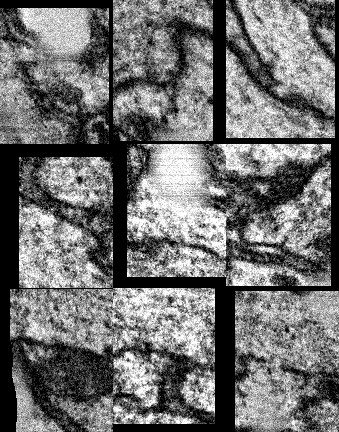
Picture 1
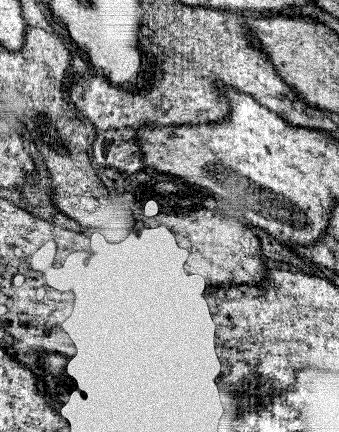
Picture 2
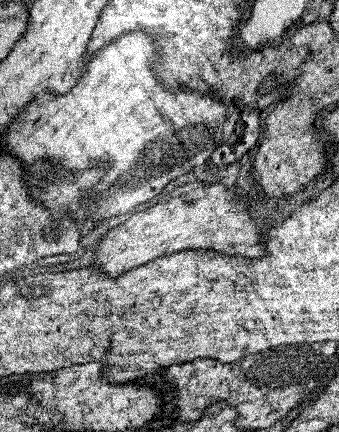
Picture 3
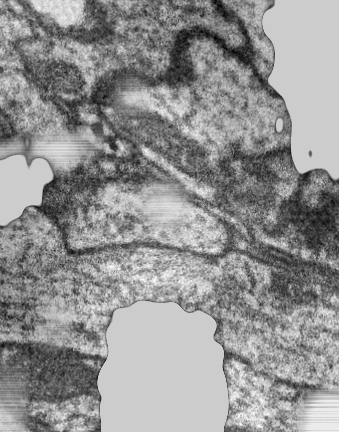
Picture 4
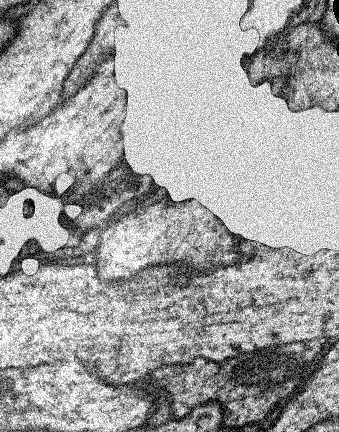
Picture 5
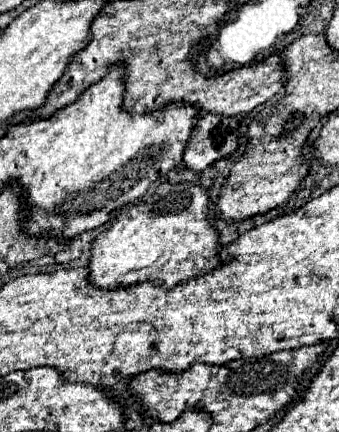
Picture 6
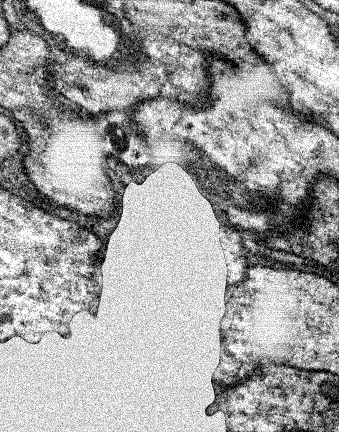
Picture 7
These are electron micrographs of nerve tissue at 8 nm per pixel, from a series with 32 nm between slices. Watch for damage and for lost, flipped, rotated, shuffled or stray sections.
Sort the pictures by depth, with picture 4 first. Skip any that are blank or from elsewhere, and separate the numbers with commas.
4, 3, 1, 5, 7, 6, 2

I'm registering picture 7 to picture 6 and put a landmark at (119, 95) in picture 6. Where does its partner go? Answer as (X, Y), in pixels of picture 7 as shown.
(219, 95)

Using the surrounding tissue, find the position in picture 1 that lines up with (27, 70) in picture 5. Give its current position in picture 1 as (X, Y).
(312, 71)

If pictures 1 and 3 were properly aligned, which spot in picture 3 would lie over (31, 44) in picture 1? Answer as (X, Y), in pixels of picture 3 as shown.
(293, 31)

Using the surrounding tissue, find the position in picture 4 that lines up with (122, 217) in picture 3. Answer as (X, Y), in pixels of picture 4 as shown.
(212, 209)

